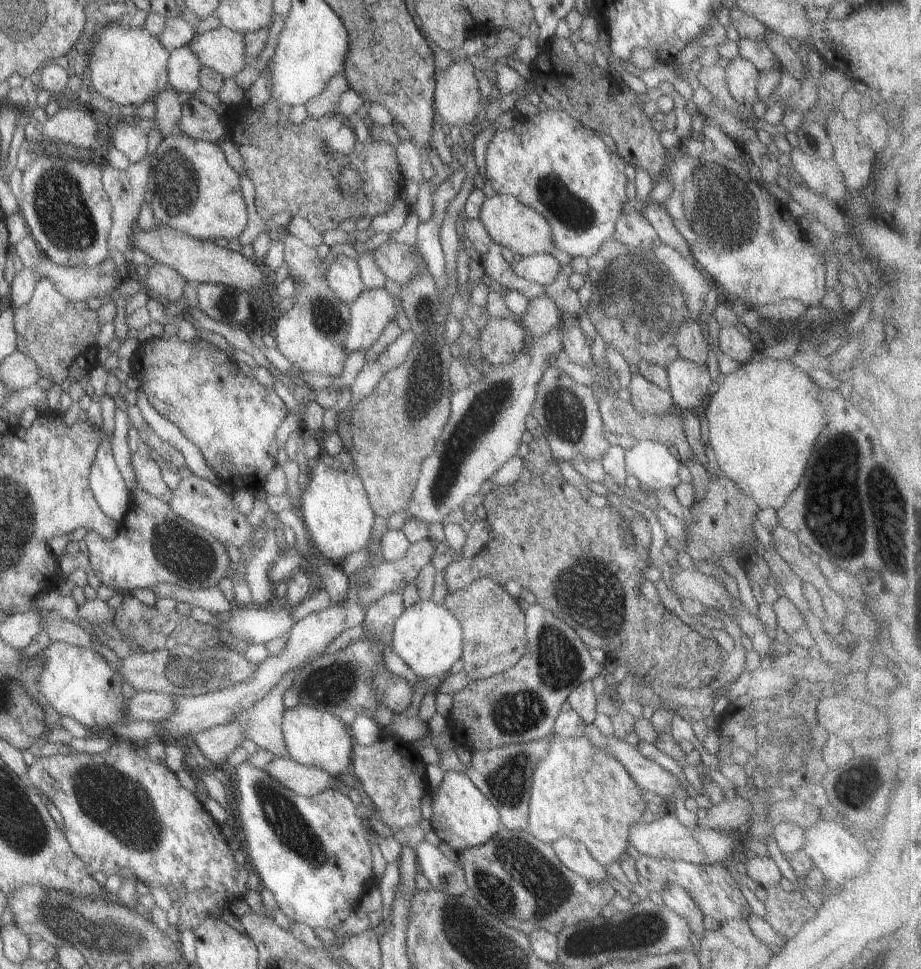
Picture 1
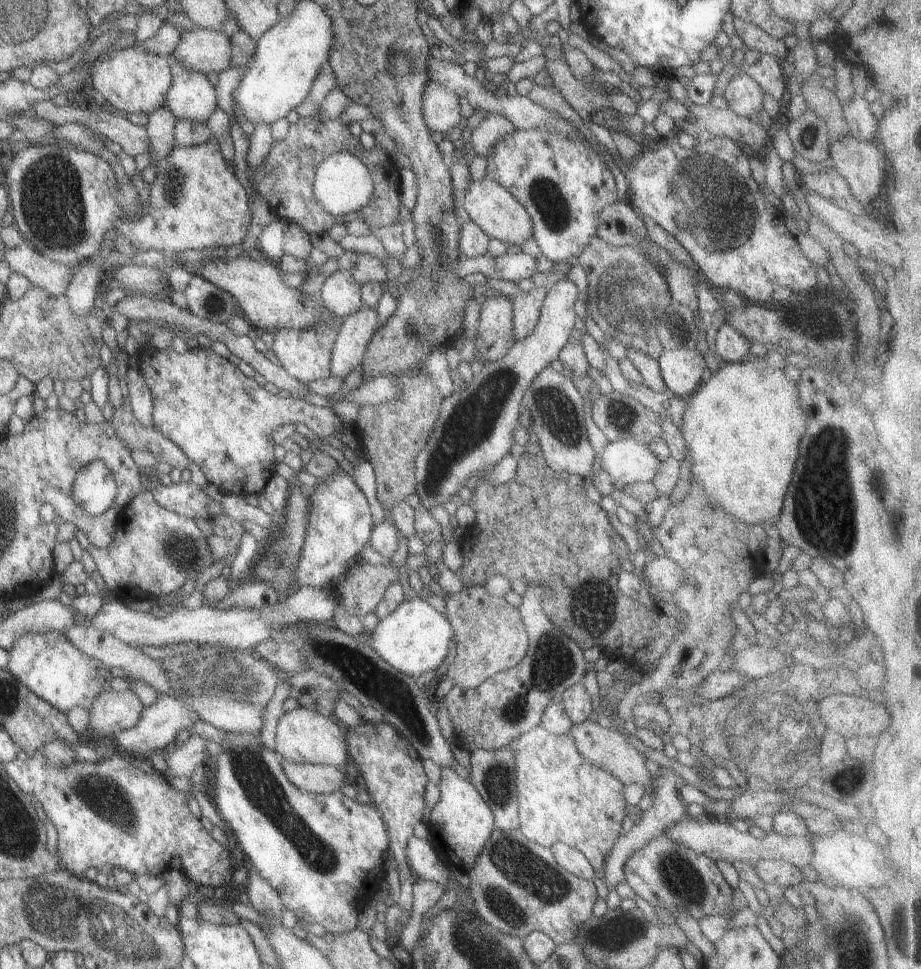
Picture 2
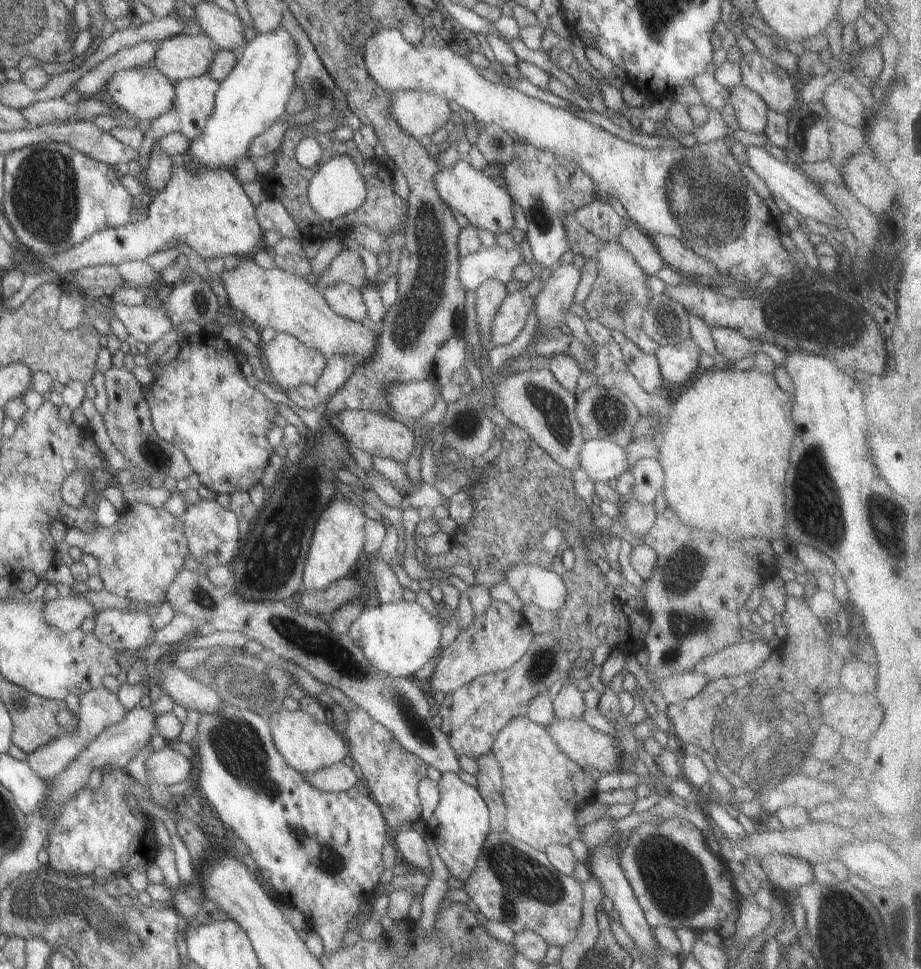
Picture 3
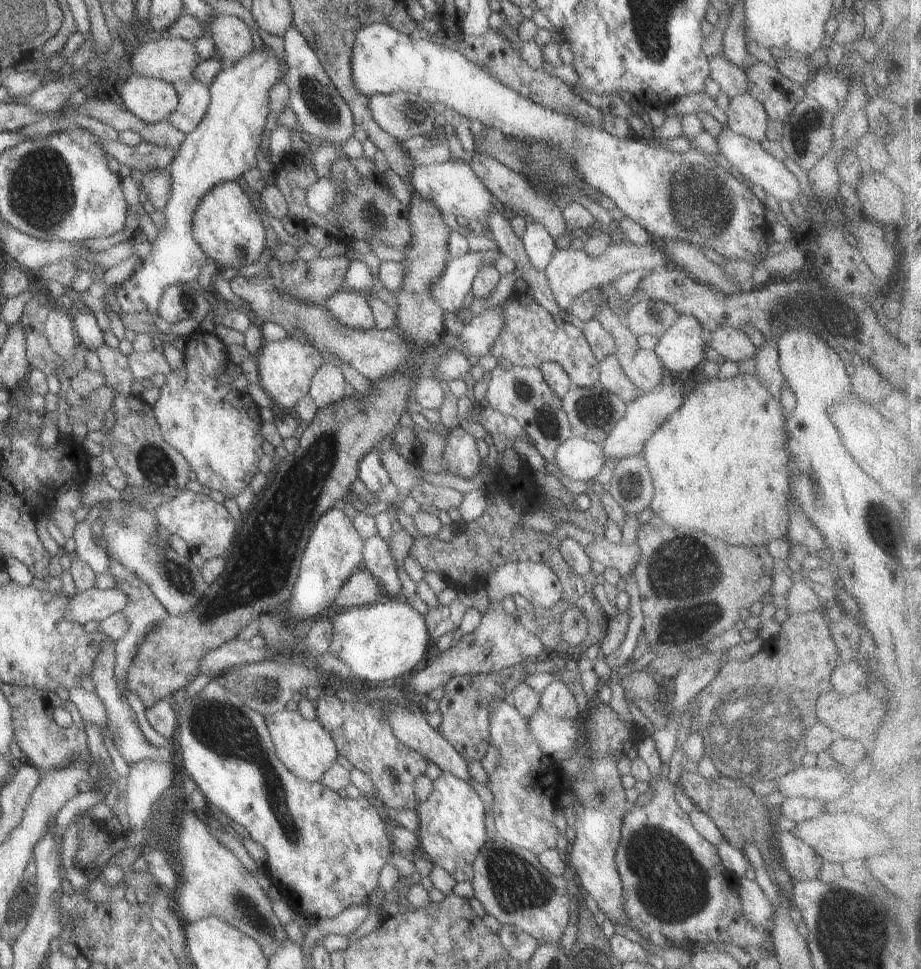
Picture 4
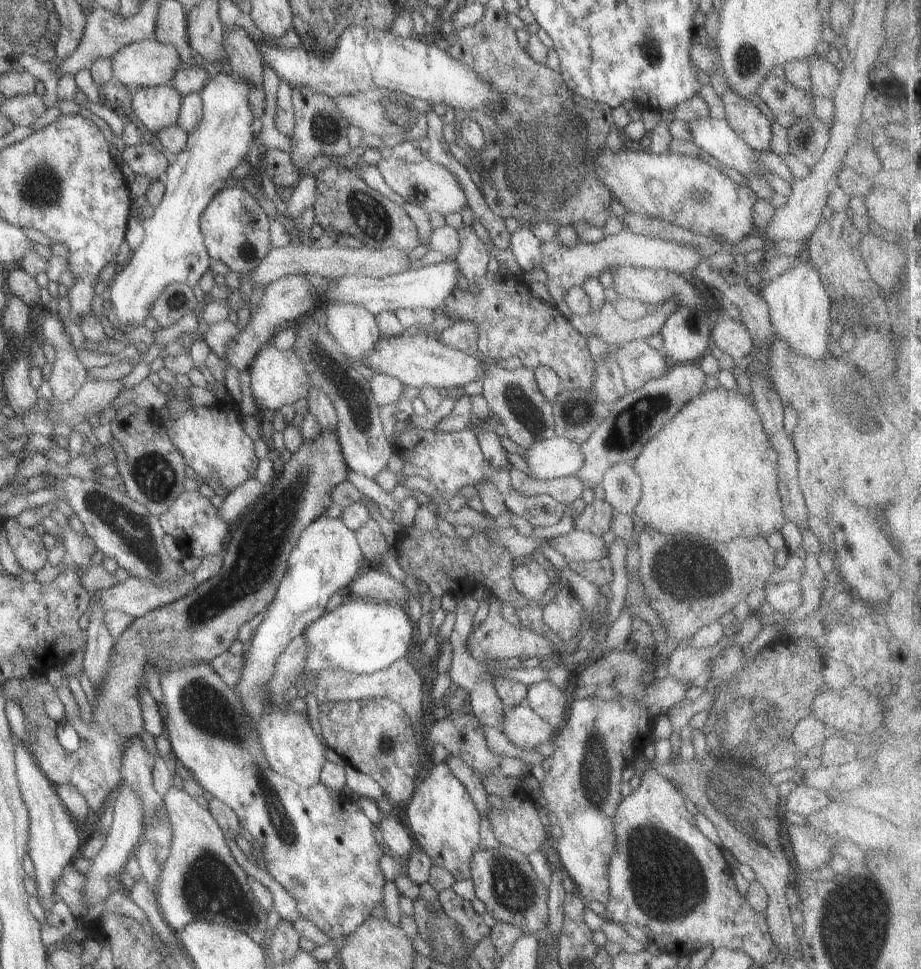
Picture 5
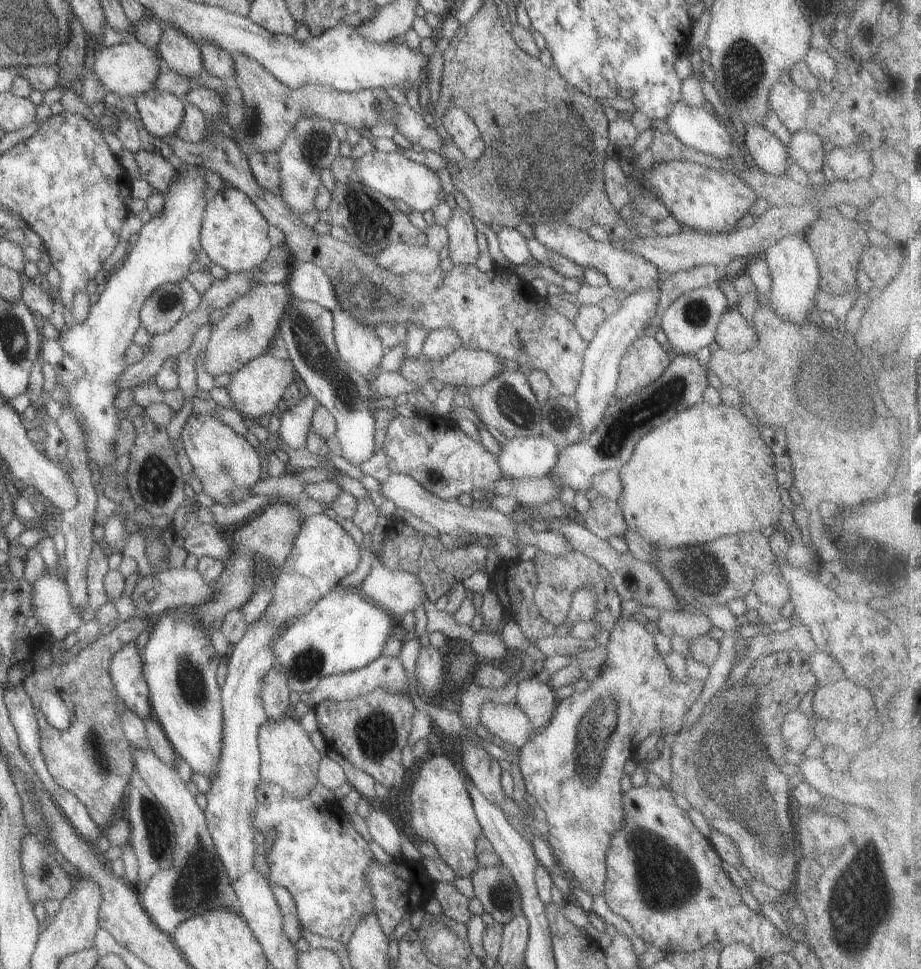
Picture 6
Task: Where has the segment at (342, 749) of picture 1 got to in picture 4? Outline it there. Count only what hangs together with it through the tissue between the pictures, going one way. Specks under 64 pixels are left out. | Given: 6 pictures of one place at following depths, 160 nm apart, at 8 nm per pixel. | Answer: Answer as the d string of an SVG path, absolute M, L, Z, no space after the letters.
M283 709L264 716L264 721L277 760L295 778L309 782L318 781L321 775L335 762L338 752L332 736L316 718L307 720L297 711Z

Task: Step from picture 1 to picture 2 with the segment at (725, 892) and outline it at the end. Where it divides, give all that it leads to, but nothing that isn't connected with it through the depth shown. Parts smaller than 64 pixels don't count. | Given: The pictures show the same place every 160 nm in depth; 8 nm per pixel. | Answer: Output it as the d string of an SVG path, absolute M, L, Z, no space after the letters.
M657 834L635 850L625 860L622 872L623 882L654 909L664 909L672 915L683 912L697 921L709 915L724 916L728 920L732 916L732 889L717 869L715 859L683 844L671 842L665 834Z

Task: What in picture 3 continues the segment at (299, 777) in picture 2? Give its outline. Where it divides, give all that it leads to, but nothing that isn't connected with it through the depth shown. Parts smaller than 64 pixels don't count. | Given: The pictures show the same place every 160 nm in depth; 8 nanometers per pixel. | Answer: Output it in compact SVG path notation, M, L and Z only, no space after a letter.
M341 761L319 771L301 773L300 776L312 788L327 793L346 792L359 784L352 768L348 768Z

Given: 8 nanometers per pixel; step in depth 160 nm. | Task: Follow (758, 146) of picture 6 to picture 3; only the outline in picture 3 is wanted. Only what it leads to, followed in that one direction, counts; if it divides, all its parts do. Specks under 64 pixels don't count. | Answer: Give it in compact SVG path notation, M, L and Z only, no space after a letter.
M745 86L731 87L728 92L729 104L739 129L761 134L766 124L767 106L763 100Z

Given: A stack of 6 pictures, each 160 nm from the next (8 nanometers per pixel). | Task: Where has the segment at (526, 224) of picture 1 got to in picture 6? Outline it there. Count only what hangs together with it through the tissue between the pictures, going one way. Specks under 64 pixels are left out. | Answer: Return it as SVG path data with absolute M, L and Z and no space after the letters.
M374 149L372 152L363 154L360 158L353 160L355 172L359 183L377 191L394 202L407 205L411 211L423 213L444 200L445 193L435 175L435 171L429 169L422 163L415 163L403 157L401 152L383 152Z

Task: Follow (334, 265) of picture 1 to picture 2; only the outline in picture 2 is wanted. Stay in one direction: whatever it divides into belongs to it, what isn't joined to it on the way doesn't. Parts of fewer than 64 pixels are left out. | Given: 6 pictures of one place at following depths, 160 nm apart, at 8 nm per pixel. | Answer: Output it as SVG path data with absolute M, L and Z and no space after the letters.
M339 269L327 276L316 296L326 310L341 318L357 312L362 306L360 284L349 272Z

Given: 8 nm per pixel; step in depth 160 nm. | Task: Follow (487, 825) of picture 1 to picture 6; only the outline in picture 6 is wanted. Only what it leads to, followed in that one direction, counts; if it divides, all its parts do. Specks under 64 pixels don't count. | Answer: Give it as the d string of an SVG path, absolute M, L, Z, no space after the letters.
M430 752L422 759L422 766L409 788L409 828L419 842L429 841L438 857L455 873L456 877L469 877L476 869L474 846L481 827L475 818L460 770L444 755Z

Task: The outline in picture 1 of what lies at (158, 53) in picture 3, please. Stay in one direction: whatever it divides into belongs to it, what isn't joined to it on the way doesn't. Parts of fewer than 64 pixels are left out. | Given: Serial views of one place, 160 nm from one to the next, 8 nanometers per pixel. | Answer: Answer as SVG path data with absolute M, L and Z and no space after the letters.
M218 26L193 36L187 44L200 66L205 66L219 76L232 78L248 64L243 52L243 33Z

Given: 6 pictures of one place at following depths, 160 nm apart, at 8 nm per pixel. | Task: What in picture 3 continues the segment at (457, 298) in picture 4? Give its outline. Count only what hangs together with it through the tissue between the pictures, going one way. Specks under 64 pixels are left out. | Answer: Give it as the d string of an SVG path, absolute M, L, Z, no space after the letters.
M497 245L479 248L476 252L458 258L458 280L465 291L474 290L486 279L503 284L512 280L513 269L524 262L519 248L505 250Z

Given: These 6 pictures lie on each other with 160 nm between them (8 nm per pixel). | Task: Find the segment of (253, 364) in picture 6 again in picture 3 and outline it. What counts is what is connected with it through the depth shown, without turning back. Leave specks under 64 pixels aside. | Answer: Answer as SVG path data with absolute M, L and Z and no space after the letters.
M276 333L270 342L259 346L259 359L266 373L266 380L276 389L283 390L299 385L314 386L326 364L326 358L286 333Z

